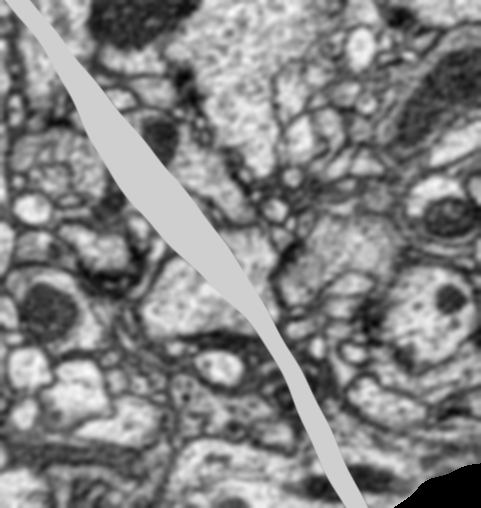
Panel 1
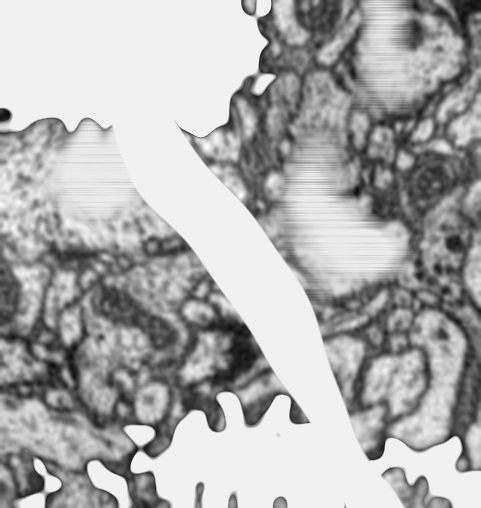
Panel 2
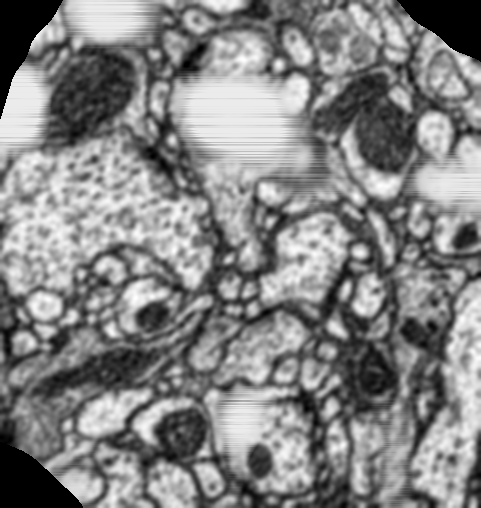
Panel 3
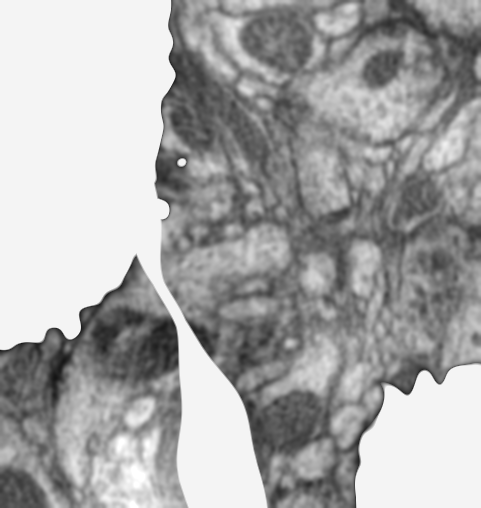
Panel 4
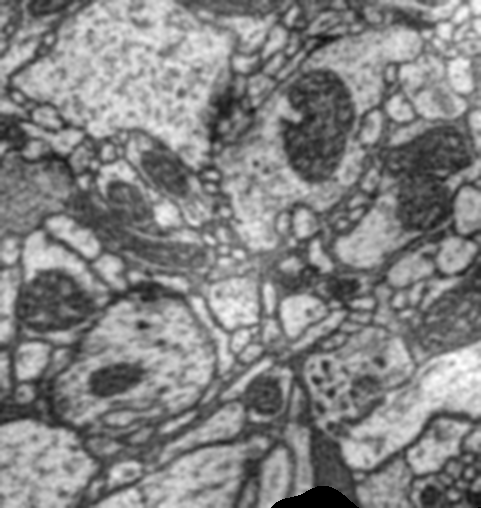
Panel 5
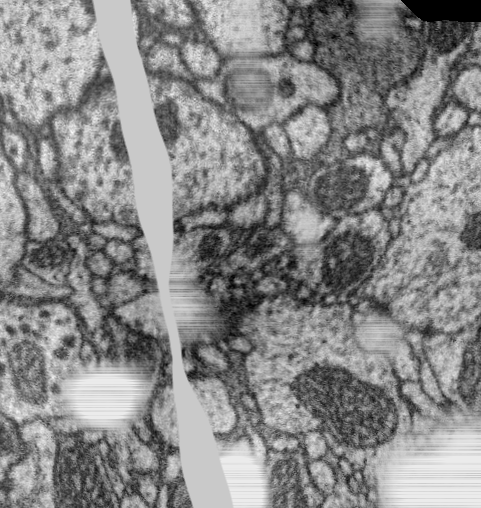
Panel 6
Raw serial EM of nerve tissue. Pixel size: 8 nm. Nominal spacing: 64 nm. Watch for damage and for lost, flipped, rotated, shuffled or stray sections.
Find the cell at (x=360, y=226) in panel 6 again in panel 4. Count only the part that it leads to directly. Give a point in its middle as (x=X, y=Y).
(x=212, y=203)

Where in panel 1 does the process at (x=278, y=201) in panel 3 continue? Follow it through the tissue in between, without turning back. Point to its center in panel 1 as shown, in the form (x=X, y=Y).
(x=137, y=227)

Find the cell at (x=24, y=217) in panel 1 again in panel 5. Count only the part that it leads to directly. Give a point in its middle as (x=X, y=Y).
(x=373, y=128)

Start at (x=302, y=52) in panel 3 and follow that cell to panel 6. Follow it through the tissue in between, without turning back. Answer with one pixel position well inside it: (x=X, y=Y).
(x=323, y=477)

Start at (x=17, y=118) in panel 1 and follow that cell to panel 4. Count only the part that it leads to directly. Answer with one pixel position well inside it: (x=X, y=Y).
(x=37, y=430)

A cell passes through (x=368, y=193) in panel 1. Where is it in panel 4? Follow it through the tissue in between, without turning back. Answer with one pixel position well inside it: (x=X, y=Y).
(x=285, y=183)

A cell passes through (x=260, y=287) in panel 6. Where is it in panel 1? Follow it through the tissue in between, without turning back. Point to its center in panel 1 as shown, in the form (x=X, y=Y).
(x=275, y=211)

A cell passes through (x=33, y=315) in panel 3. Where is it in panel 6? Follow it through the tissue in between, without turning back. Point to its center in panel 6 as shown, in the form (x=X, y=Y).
(x=451, y=118)

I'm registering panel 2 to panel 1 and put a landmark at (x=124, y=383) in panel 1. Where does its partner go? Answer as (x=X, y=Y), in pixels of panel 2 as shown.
(x=400, y=329)

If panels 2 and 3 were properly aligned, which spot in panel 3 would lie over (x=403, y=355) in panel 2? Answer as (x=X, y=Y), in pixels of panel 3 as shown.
(x=438, y=208)

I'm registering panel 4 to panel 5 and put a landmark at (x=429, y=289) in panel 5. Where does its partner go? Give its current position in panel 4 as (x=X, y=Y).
(x=372, y=392)

